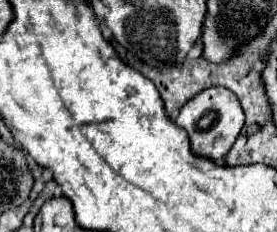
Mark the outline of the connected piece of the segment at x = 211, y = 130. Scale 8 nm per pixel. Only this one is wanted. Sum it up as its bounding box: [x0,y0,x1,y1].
[176,87,244,159]

